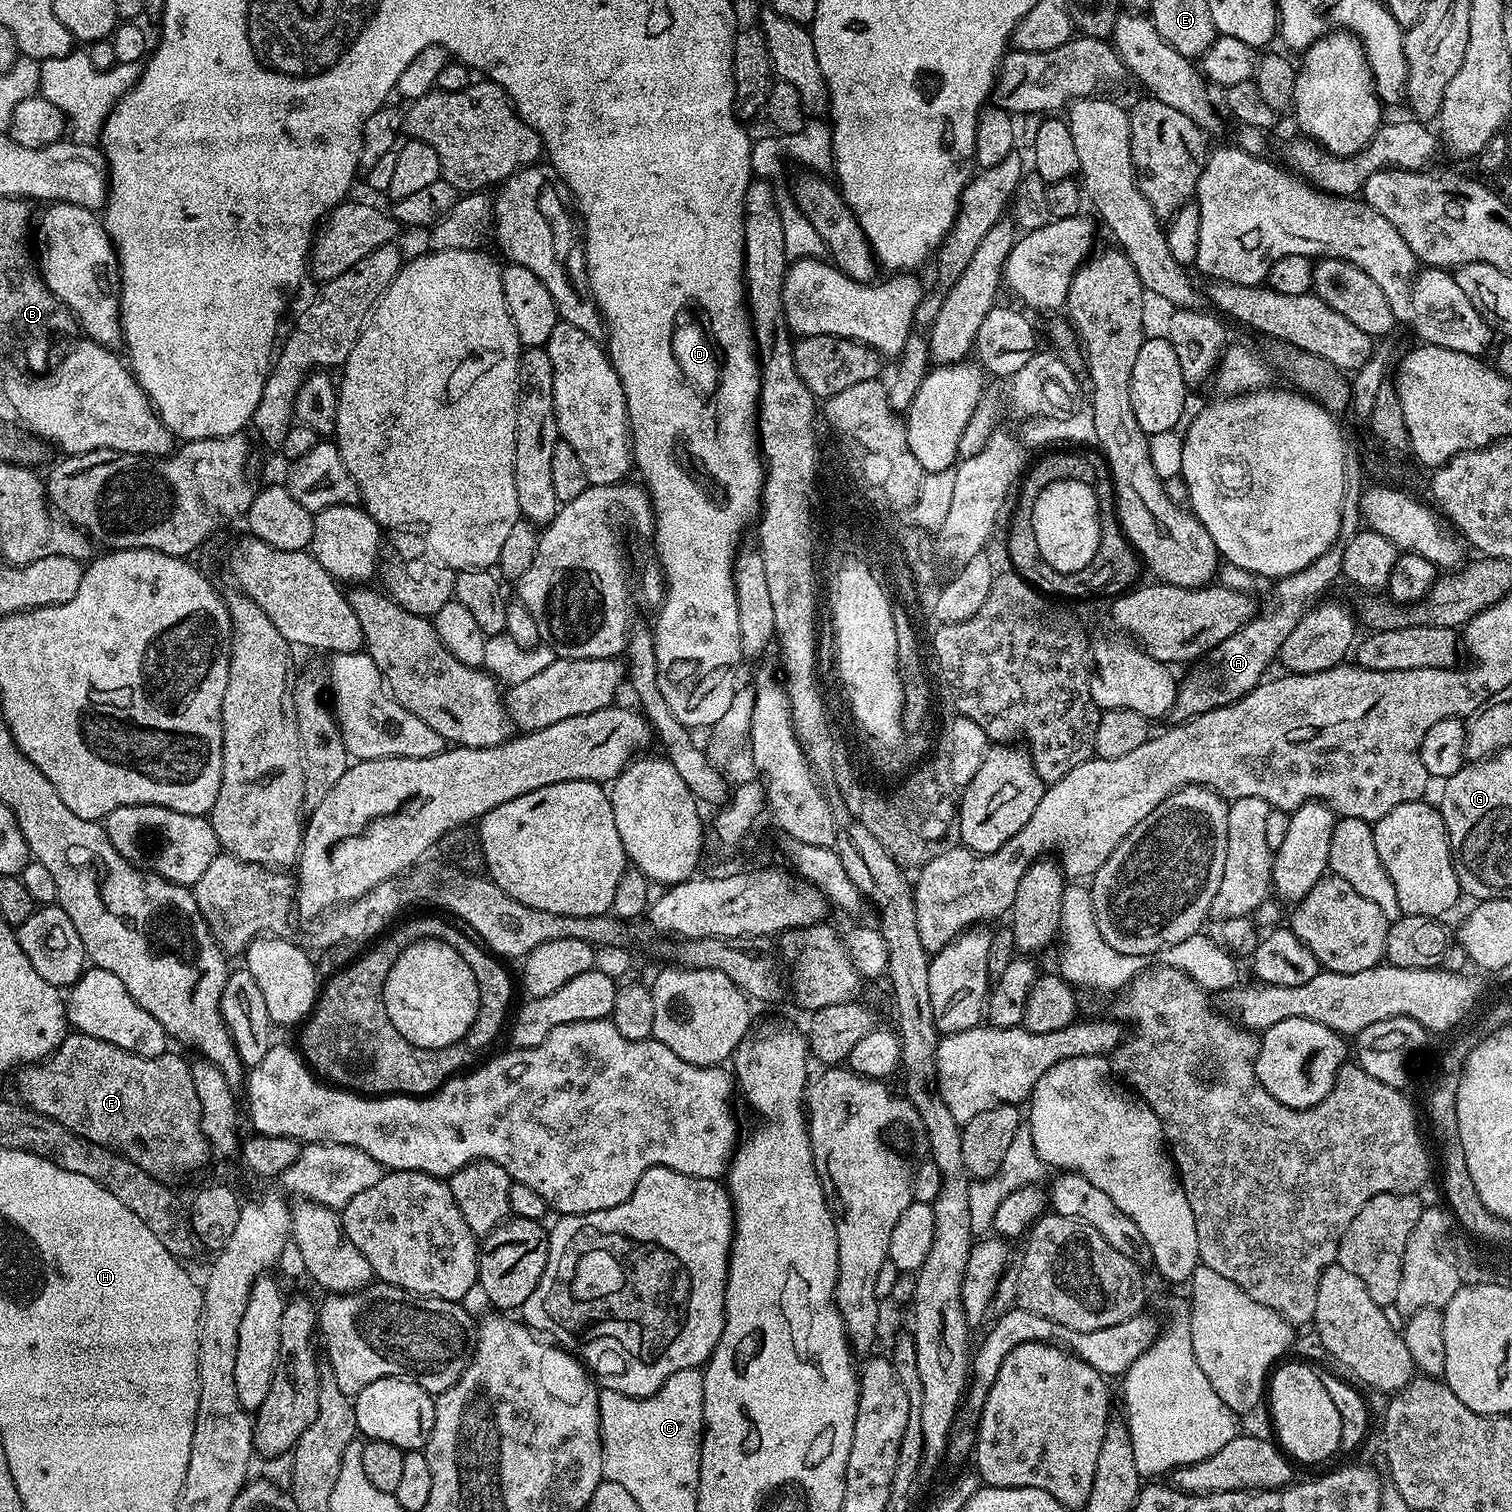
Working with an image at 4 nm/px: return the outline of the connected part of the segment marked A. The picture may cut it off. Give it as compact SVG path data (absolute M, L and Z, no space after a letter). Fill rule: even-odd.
M1337 542L1330 546L1324 554L1314 558L1310 566L1298 570L1289 576L1281 576L1272 588L1272 605L1261 611L1249 624L1242 626L1239 632L1230 634L1226 642L1213 648L1207 658L1201 659L1196 668L1185 680L1179 681L1176 690L1176 704L1170 716L1173 721L1183 722L1198 714L1206 714L1215 708L1233 704L1241 700L1248 692L1253 692L1265 679L1268 667L1279 657L1282 642L1286 642L1286 634L1298 626L1310 605L1317 601L1322 592L1342 576L1343 543Z

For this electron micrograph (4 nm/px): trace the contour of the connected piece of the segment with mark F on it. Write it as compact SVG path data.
M72 1030L65 1035L63 1042L55 1048L52 1053L44 1057L43 1060L21 1067L15 1073L16 1092L19 1103L29 1107L40 1116L45 1116L51 1120L56 1120L62 1126L66 1126L75 1136L86 1138L103 1148L111 1148L113 1152L120 1153L130 1162L134 1162L142 1170L146 1170L150 1175L157 1178L168 1178L164 1176L176 1176L179 1172L196 1172L210 1157L208 1139L204 1136L204 1131L200 1125L200 1103L198 1102L198 1090L194 1090L194 1078L192 1077L192 1067L189 1061L183 1060L180 1056L175 1056L172 1050L166 1050L161 1056L139 1056L133 1052L122 1050L110 1042L102 1042L90 1034L79 1030Z

